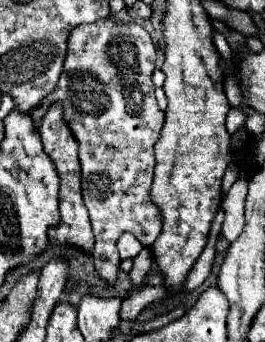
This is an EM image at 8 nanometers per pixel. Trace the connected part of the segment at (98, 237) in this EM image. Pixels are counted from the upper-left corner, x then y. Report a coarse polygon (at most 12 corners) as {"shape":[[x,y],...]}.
{"shape":[[101,19],[67,39],[61,101],[79,141],[95,269],[149,247],[165,115],[155,45]]}

